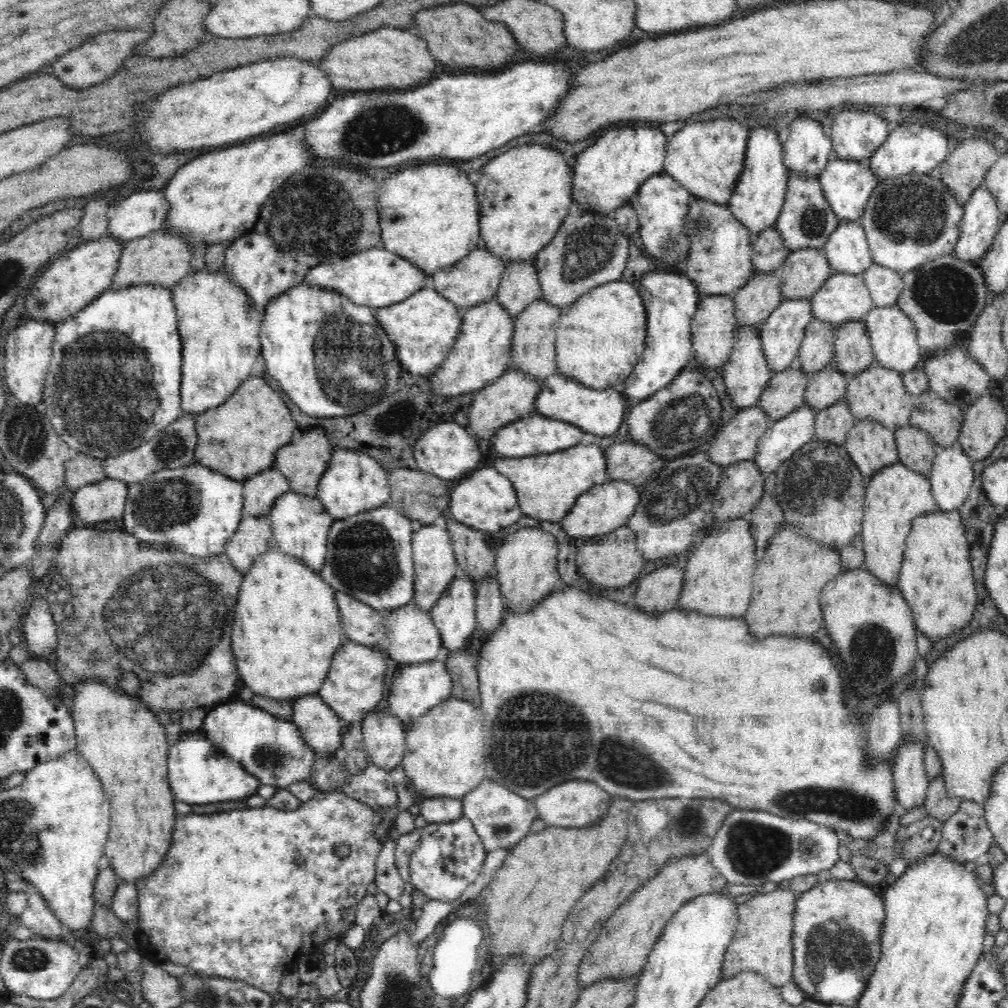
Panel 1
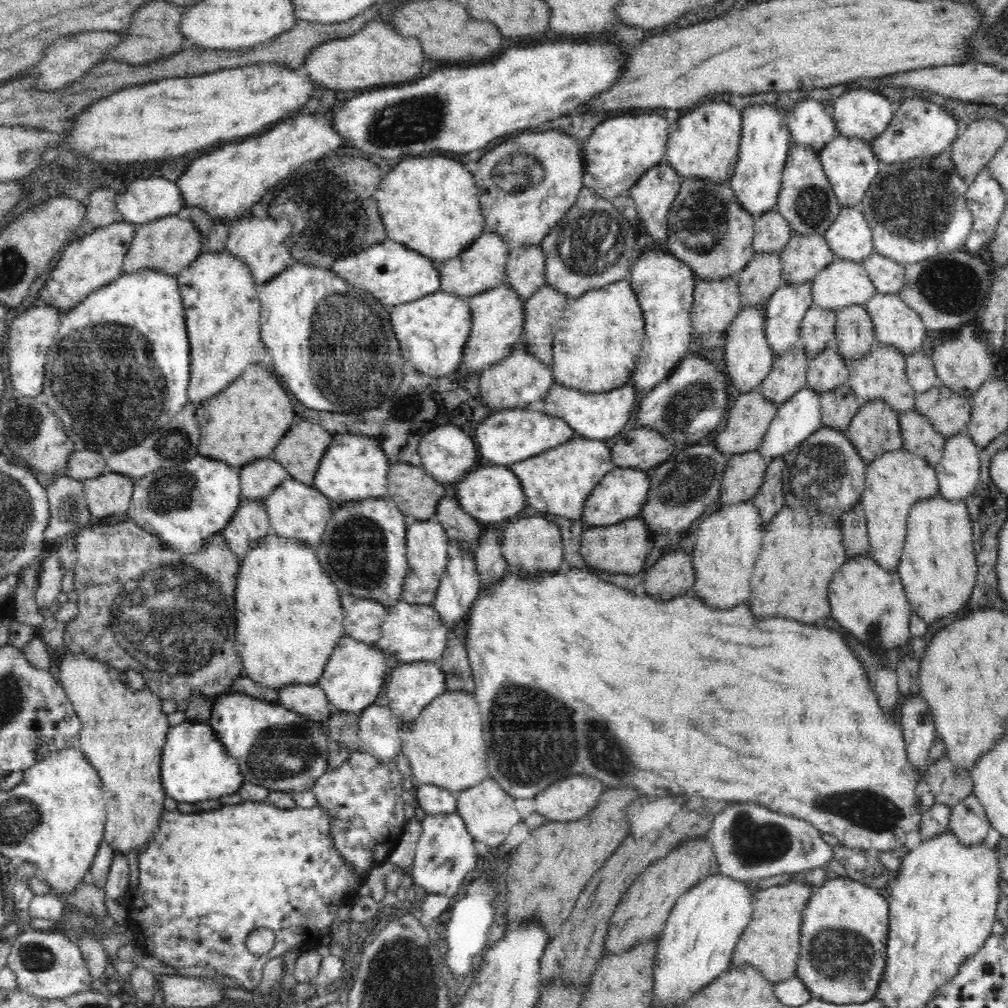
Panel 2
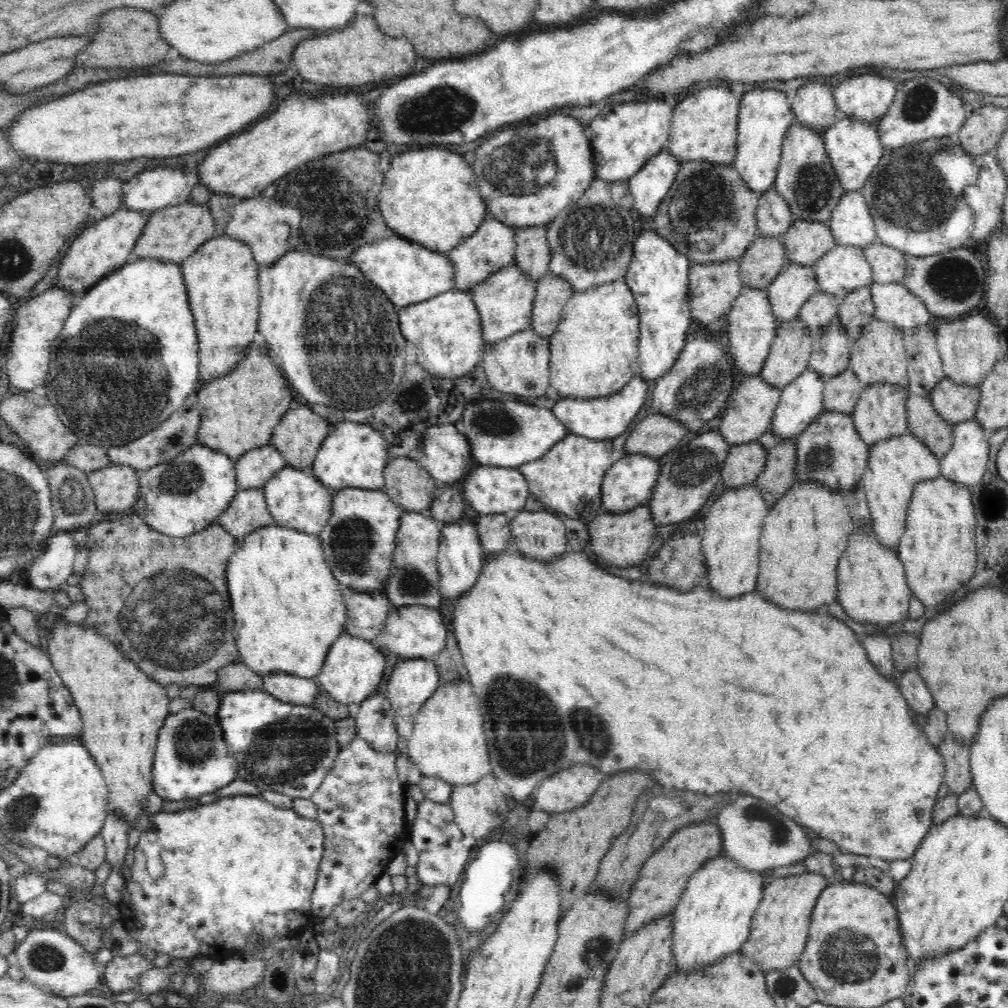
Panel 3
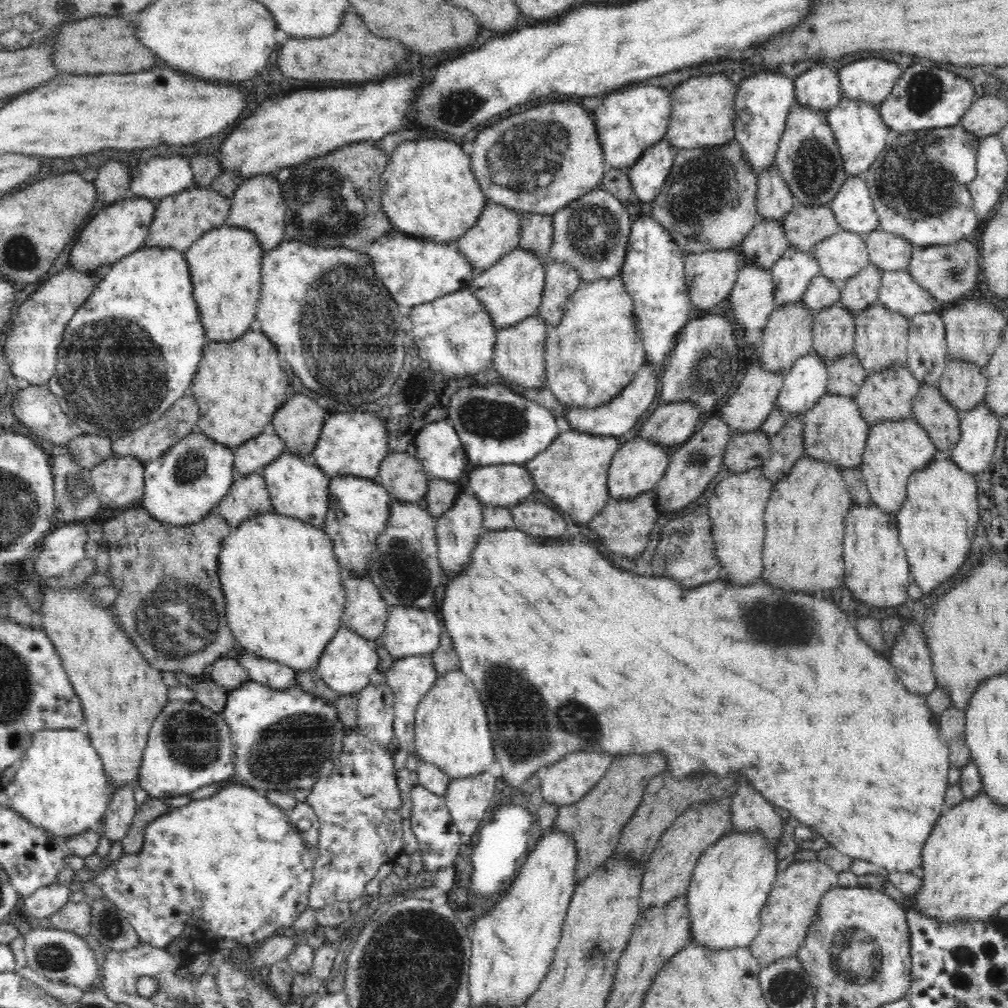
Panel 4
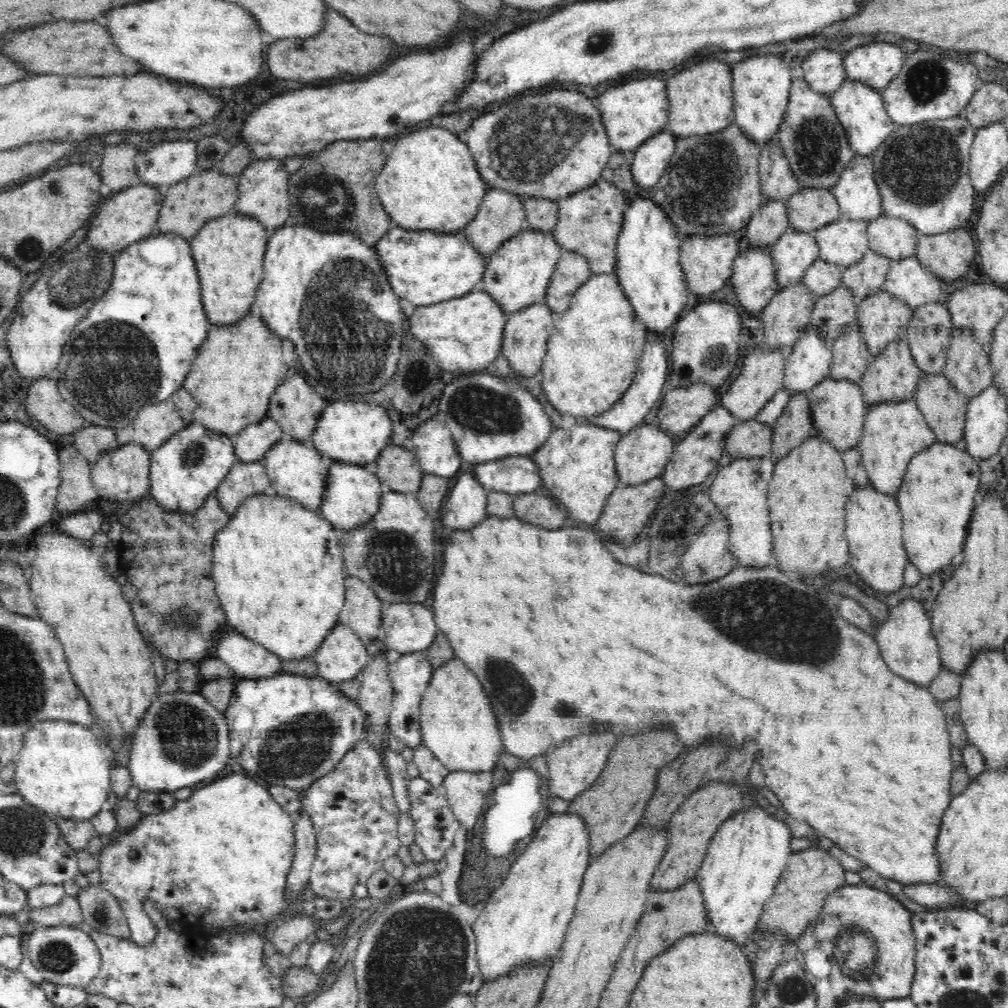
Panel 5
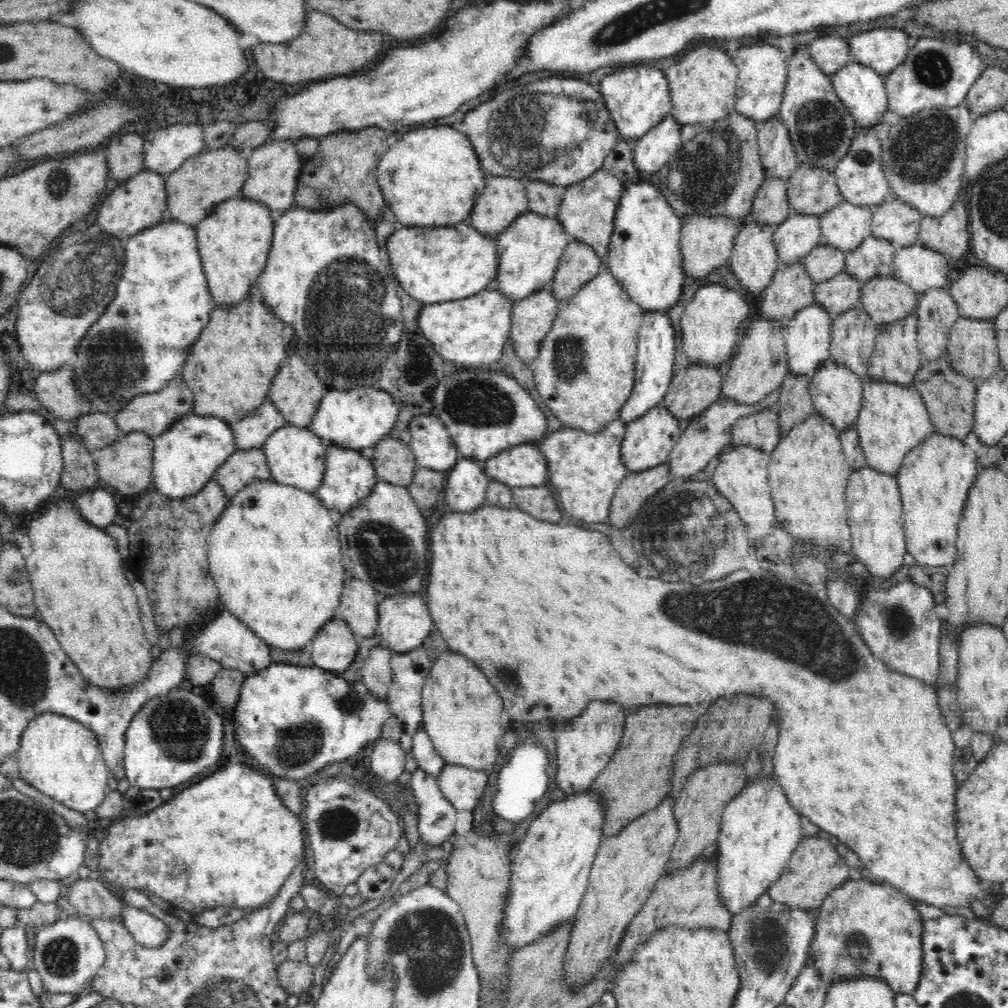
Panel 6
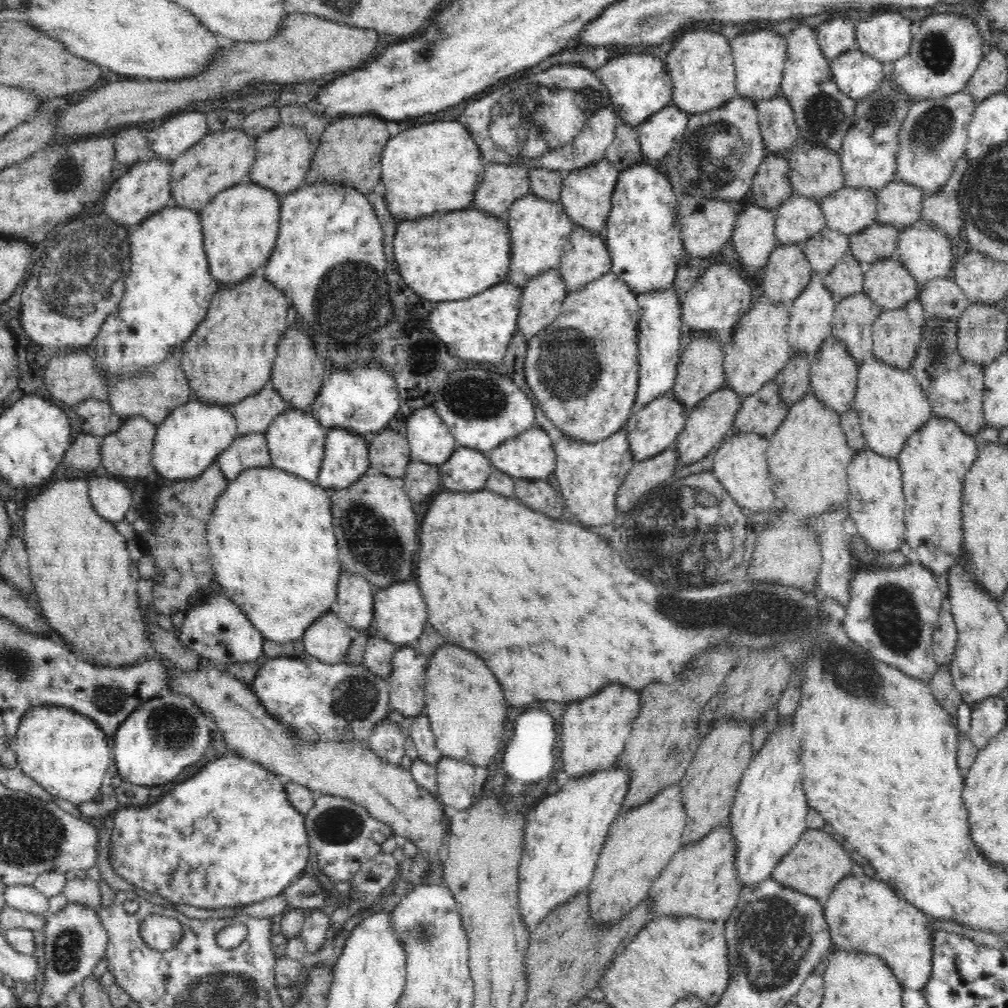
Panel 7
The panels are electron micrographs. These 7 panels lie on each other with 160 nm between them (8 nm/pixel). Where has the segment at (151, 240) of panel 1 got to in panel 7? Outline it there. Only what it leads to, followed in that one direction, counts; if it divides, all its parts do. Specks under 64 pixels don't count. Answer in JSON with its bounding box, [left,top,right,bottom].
[172,128,256,213]

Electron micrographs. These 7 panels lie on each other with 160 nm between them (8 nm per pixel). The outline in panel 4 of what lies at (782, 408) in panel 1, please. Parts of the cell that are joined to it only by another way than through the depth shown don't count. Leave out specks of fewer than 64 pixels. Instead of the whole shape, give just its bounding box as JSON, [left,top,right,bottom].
[759,301,814,372]

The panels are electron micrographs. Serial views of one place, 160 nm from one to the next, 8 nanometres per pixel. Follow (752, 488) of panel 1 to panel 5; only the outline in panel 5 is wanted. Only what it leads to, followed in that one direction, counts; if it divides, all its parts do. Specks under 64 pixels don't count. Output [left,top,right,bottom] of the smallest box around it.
[725,421,772,460]

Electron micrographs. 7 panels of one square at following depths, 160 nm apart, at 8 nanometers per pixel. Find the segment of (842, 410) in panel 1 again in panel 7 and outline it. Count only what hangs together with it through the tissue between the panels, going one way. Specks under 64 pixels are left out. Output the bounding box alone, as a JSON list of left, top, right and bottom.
[832,293,882,364]

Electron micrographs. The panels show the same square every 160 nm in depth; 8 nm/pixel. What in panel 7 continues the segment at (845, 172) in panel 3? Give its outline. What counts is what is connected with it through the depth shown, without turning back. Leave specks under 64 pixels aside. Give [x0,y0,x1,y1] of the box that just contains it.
[830,48,885,101]

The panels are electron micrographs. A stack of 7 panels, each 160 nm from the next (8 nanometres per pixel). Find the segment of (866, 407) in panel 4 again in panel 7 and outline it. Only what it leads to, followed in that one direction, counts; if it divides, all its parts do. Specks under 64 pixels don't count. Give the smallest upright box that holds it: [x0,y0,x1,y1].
[873,297,925,370]

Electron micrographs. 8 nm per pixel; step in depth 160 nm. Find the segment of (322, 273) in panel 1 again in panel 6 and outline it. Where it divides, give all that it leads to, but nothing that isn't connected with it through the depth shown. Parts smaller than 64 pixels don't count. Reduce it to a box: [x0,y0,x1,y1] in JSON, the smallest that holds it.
[387,220,500,305]

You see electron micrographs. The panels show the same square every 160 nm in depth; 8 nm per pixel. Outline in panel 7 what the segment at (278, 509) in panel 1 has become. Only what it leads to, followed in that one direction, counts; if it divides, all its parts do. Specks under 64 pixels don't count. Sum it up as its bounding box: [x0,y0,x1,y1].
[265,408,329,483]

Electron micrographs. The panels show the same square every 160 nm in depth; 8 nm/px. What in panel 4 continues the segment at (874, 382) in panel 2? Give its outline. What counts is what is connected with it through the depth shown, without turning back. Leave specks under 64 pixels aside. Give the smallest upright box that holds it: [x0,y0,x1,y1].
[855,302,909,374]

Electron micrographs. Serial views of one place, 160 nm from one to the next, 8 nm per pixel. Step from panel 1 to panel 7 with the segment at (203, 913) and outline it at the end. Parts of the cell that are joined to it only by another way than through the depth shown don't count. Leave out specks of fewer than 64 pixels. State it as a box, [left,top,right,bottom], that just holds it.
[109,756,310,952]

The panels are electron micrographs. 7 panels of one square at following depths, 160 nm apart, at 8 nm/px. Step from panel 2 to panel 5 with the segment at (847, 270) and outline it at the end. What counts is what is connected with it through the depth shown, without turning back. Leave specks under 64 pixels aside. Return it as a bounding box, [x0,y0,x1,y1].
[811,217,869,268]

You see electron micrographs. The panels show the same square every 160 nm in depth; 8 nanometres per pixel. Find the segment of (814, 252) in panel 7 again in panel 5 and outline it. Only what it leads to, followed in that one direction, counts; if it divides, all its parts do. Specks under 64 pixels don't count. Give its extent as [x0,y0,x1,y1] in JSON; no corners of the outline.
[802,257,843,300]

